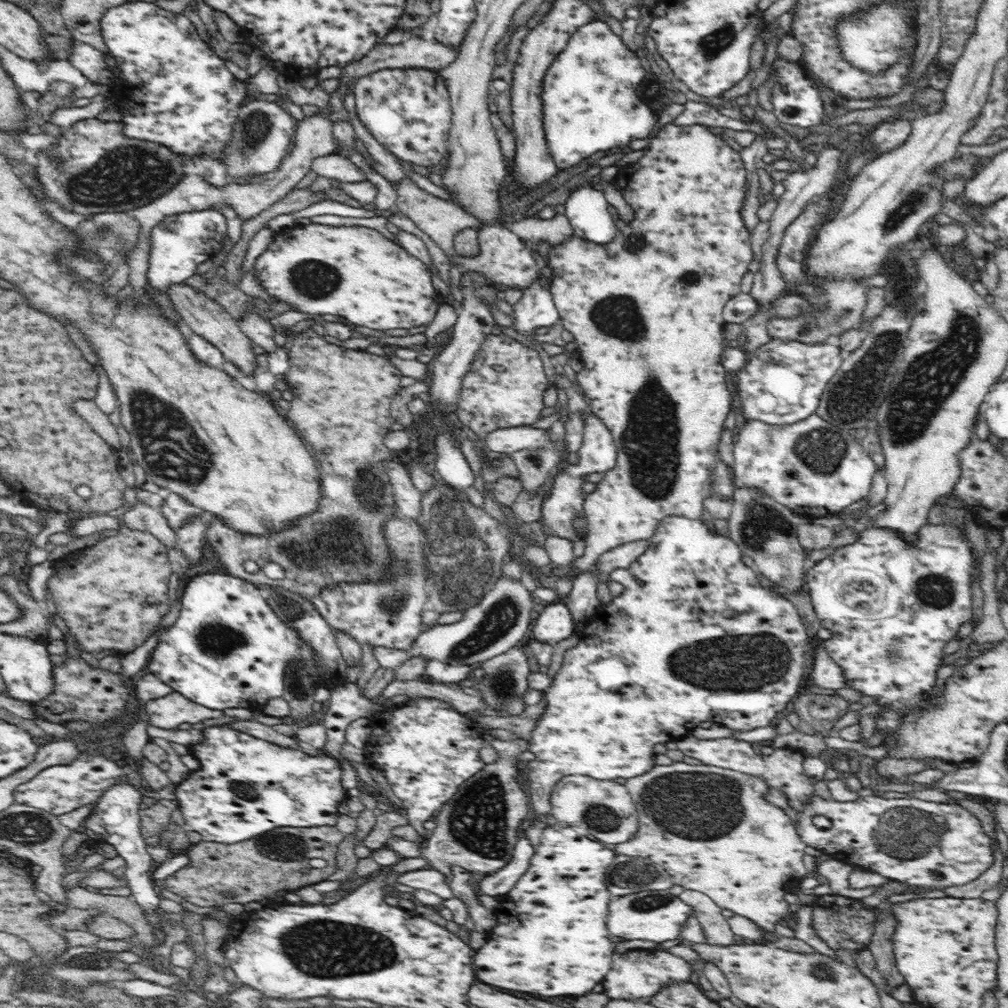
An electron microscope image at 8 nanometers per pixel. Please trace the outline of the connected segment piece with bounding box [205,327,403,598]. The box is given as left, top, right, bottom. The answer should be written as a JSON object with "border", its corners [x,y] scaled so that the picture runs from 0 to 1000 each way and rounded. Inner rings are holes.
{"border":[[[308,324],[291,335],[291,341],[286,347],[287,366],[283,370],[290,397],[282,399],[278,389],[270,389],[266,397],[288,419],[288,423],[292,423],[292,427],[302,433],[300,437],[304,438],[304,442],[310,444],[317,470],[319,494],[312,510],[300,512],[296,518],[290,518],[286,526],[280,526],[276,530],[256,532],[256,542],[250,530],[236,530],[218,513],[209,514],[205,518],[204,546],[209,545],[214,549],[227,570],[268,582],[280,582],[305,593],[315,591],[319,583],[331,581],[335,577],[371,577],[385,573],[388,549],[379,522],[395,508],[380,459],[388,457],[389,448],[383,443],[382,434],[387,431],[387,425],[392,419],[387,412],[387,402],[391,399],[392,392],[396,391],[395,387],[399,387],[397,375],[400,371],[389,362],[387,356],[365,349],[361,349],[359,355],[357,351],[357,347],[343,347],[323,339],[321,334]],[[246,556],[254,558],[257,566],[249,569],[242,565],[241,560]]]}

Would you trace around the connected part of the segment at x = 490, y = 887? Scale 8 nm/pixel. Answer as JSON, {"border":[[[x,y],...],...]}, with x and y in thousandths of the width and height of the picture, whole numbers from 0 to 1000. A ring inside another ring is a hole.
{"border":[[[517,827],[510,838],[504,857],[490,864],[490,867],[480,868],[480,871],[476,872],[474,881],[478,888],[496,891],[506,885],[522,867],[529,847],[529,836]]]}

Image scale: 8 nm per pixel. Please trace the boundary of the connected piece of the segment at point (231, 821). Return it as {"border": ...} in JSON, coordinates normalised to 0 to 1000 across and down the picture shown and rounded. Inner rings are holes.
{"border":[[[343,678],[333,682],[325,682],[327,696],[325,704],[319,710],[323,721],[323,740],[321,743],[328,749],[304,748],[300,744],[290,744],[288,741],[276,740],[264,733],[254,732],[238,726],[226,719],[212,719],[200,723],[202,734],[188,740],[188,747],[198,756],[195,765],[189,765],[185,774],[174,782],[177,802],[181,805],[187,823],[192,823],[200,828],[200,833],[220,836],[222,838],[250,833],[252,829],[266,826],[270,822],[292,821],[306,822],[318,819],[333,820],[335,798],[343,796],[345,784],[339,780],[339,767],[336,754],[341,754],[337,748],[338,740],[344,736],[342,724],[347,716],[354,712],[365,712],[370,708],[370,715],[379,707],[381,700],[367,697],[358,688],[353,678]]]}

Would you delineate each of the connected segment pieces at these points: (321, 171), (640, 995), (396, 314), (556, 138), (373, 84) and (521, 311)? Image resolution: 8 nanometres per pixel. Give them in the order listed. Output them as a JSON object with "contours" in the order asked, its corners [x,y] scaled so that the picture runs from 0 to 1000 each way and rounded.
{"contours":[[[[335,151],[313,156],[311,159],[309,169],[326,181],[338,180],[351,182],[364,179],[361,171],[353,163]]],[[[625,942],[621,946],[610,945],[605,964],[599,970],[599,982],[603,984],[605,991],[629,992],[645,991],[645,988],[653,986],[657,980],[665,978],[666,973],[683,973],[688,962],[695,962],[697,954],[688,956],[679,950],[673,950],[664,943],[653,942]]],[[[316,221],[306,223],[295,222],[292,225],[282,225],[278,230],[272,231],[272,238],[265,244],[264,248],[255,255],[252,267],[255,277],[265,288],[267,294],[271,294],[275,300],[281,298],[291,304],[290,308],[303,310],[306,312],[329,312],[329,313],[339,313],[347,317],[349,321],[371,325],[371,327],[389,327],[389,325],[411,325],[411,323],[425,323],[430,315],[425,315],[427,308],[436,304],[436,291],[429,283],[429,271],[425,264],[407,253],[397,242],[385,238],[381,232],[373,230],[372,227],[361,224],[325,224]]],[[[587,20],[565,37],[562,48],[555,52],[538,81],[539,127],[546,155],[555,168],[577,161],[593,149],[621,145],[631,137],[641,137],[649,129],[654,114],[635,100],[631,87],[643,70],[641,59],[634,58],[600,21]]],[[[390,66],[374,69],[357,77],[350,87],[354,115],[367,133],[395,157],[415,165],[431,165],[443,155],[443,141],[449,109],[442,81],[435,70],[414,66]]],[[[534,278],[519,289],[517,297],[509,302],[509,308],[510,327],[520,333],[530,332],[534,325],[550,323],[555,319],[555,310],[547,290]]]]}

